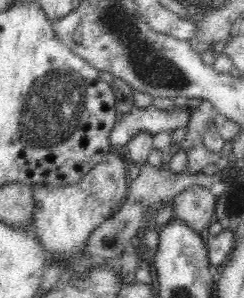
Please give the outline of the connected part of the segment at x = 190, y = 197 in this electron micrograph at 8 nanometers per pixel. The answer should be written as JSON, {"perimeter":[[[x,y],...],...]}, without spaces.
{"perimeter":[[[192,186],[172,198],[175,218],[183,220],[194,232],[200,234],[215,220],[217,196],[208,188]]]}

